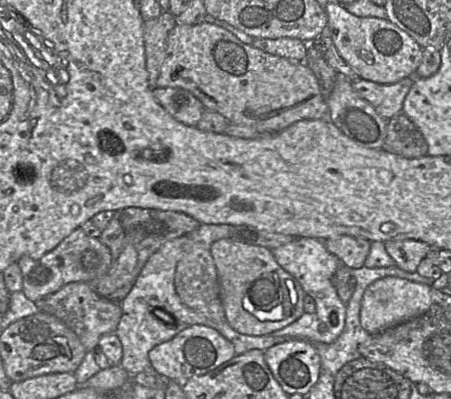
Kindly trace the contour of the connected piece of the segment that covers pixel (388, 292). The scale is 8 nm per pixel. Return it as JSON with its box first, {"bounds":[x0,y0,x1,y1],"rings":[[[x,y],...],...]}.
{"bounds":[360,276,432,335],"rings":[[[387,276],[371,283],[364,291],[360,307],[360,323],[376,335],[426,313],[432,304],[431,287],[404,278]]]}

